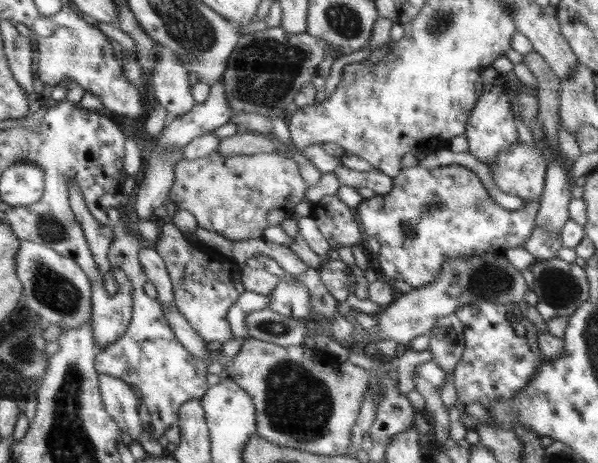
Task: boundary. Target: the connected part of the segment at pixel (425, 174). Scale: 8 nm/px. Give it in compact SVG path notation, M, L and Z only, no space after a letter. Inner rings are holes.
M419 165L405 167L392 182L389 193L364 199L354 211L364 236L375 238L381 245L376 256L378 272L392 280L405 280L412 288L435 282L443 264L451 258L480 256L493 249L506 252L511 248L522 247L535 228L534 222L540 208L540 200L525 200L525 206L513 212L501 208L491 200L477 175L467 167L458 165L437 167L434 170Z

